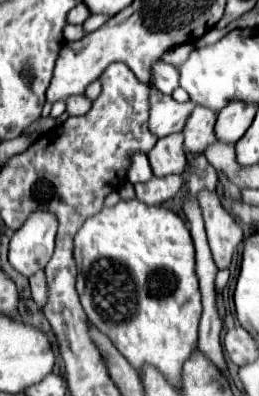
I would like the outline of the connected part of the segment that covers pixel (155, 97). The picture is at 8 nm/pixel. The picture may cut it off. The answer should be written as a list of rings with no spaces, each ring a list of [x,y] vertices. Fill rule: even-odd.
[[[151,86],[149,102],[151,102],[149,128],[159,138],[163,138],[167,134],[173,134],[173,132],[181,132],[185,122],[187,122],[187,114],[191,114],[191,110],[193,110],[191,102],[179,104],[171,96],[159,92],[153,86]]]

